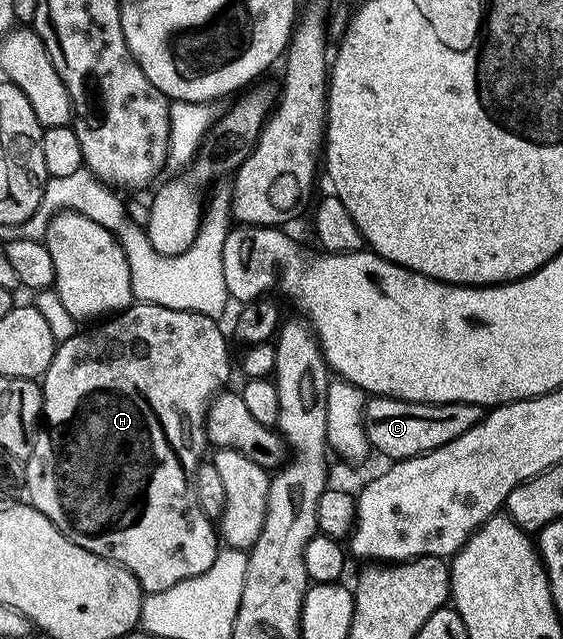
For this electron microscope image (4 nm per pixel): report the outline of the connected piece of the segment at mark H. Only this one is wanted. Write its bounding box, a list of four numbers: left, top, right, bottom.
[22,303,234,594]

